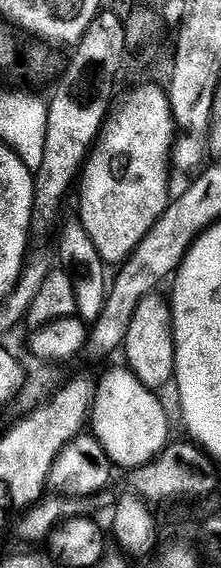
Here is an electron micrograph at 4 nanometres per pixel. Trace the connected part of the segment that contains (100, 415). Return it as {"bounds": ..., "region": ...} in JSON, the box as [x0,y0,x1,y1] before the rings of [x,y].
{"bounds":[92,368,170,472],"region":[[[121,368],[122,370],[110,370],[102,379],[92,394],[92,426],[94,422],[93,437],[101,444],[104,452],[110,458],[115,467],[123,466],[130,472],[137,471],[139,466],[147,466],[154,461],[163,450],[166,449],[170,438],[170,422],[166,419],[166,410],[162,402],[157,398],[155,391],[145,386],[133,370]]]}

